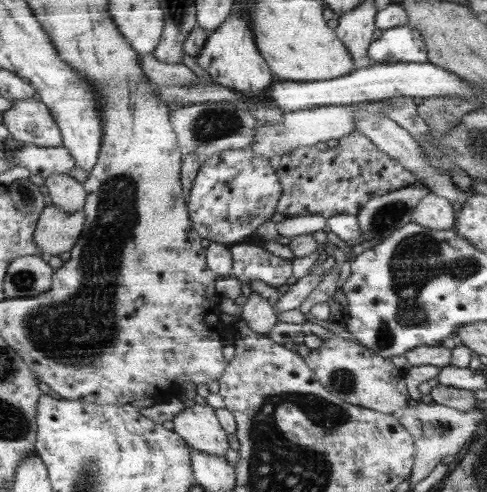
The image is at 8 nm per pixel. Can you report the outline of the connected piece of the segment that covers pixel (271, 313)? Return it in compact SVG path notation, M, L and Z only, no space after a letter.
M251 293L242 307L241 322L255 332L266 335L279 324L278 310L259 294Z

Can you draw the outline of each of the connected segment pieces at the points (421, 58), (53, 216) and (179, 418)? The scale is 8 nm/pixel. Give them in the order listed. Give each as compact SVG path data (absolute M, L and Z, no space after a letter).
M409 25L383 31L382 37L375 40L371 44L371 47L369 47L369 53L367 53L367 56L371 59L372 63L383 63L385 60L389 60L389 58L393 58L399 63L410 62L423 64L429 61L427 46L423 34L417 30L417 27Z
M53 204L45 207L38 220L38 230L34 232L40 254L65 258L78 243L85 226L84 210L69 214Z
M195 404L187 407L181 414L178 414L173 420L174 431L178 432L190 445L191 448L206 452L211 456L225 457L229 446L229 433L220 423L216 409L208 405Z

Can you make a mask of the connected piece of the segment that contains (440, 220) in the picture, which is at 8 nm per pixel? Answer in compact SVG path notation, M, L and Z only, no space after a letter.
M431 192L413 212L412 221L425 228L449 230L454 228L456 214L455 206L447 197Z

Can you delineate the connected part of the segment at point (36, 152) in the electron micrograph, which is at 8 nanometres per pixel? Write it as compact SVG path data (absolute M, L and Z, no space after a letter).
M23 145L10 158L16 166L24 166L32 174L39 174L44 179L53 174L68 173L76 166L75 159L65 146L44 148Z

